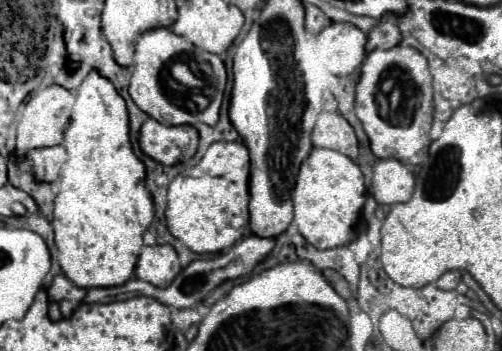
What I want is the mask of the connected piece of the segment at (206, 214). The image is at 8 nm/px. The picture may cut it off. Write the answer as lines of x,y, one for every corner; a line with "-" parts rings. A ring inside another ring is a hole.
243,142
211,144
191,170
175,176
169,184
169,190
173,190
173,194
167,194
167,224
171,234
197,254
217,254
241,240
249,232
249,166
249,148
-
235,216
243,218
239,228
231,226

